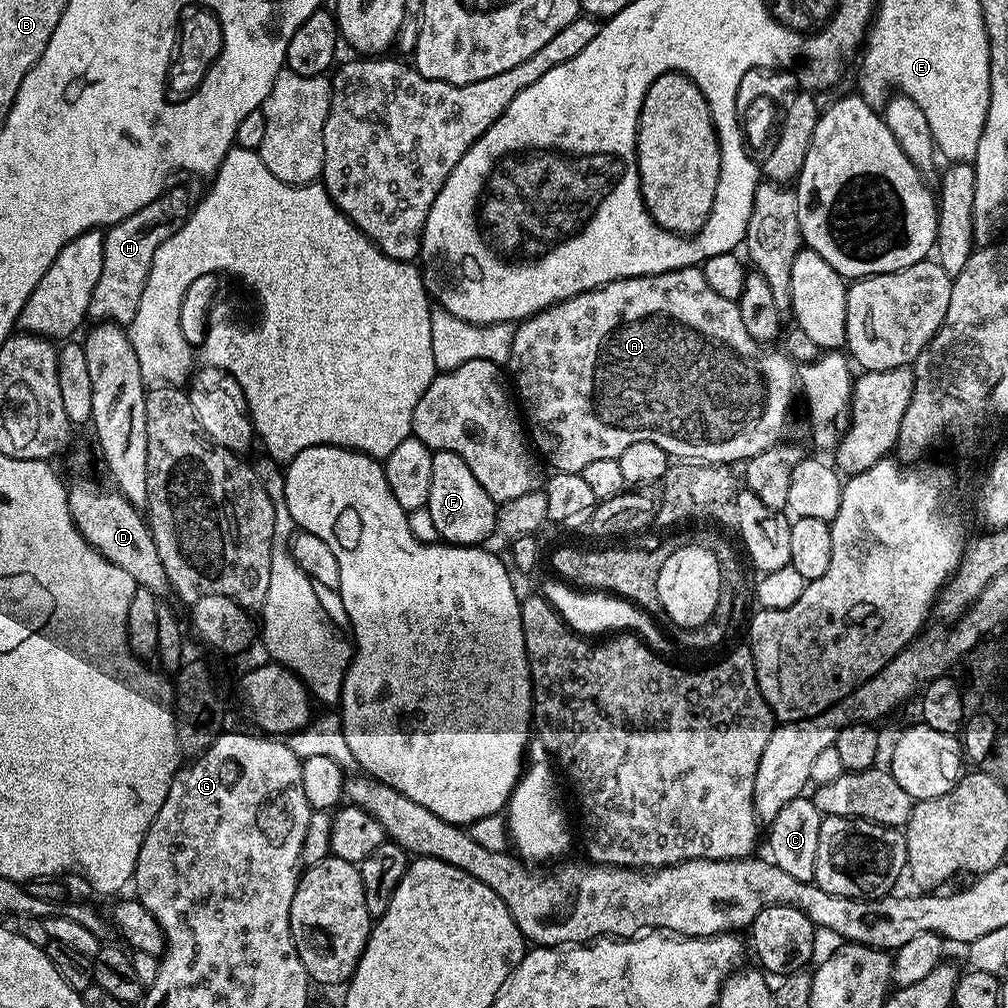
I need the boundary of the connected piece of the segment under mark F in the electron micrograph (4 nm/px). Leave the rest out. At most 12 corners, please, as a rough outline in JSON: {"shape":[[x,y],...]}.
{"shape":[[453,452],[432,453],[430,518],[445,544],[480,546],[498,505]]}

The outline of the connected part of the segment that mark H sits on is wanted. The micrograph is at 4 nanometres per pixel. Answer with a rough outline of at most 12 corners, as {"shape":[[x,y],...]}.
{"shape":[[193,197],[154,198],[104,232],[88,320],[126,326],[154,250]]}

